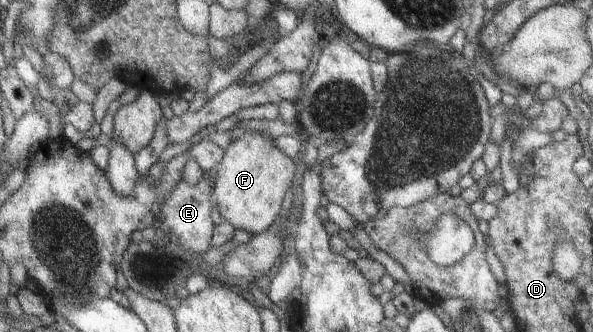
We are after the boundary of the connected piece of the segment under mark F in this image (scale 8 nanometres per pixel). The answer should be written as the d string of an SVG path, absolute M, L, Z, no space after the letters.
M251 131L224 149L225 154L216 166L213 198L221 216L235 229L258 235L274 224L281 212L281 203L287 189L292 186L295 166L291 157L275 148L274 137Z

